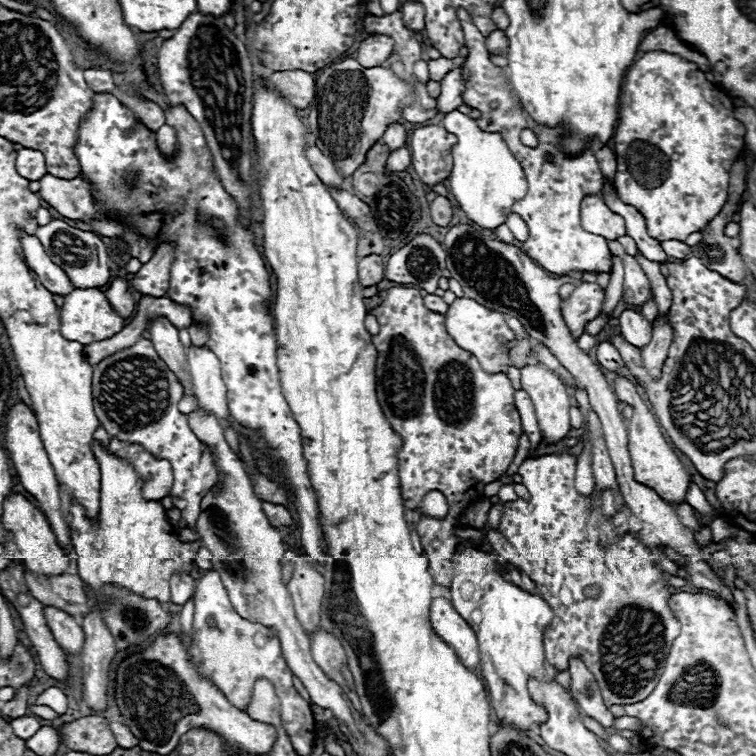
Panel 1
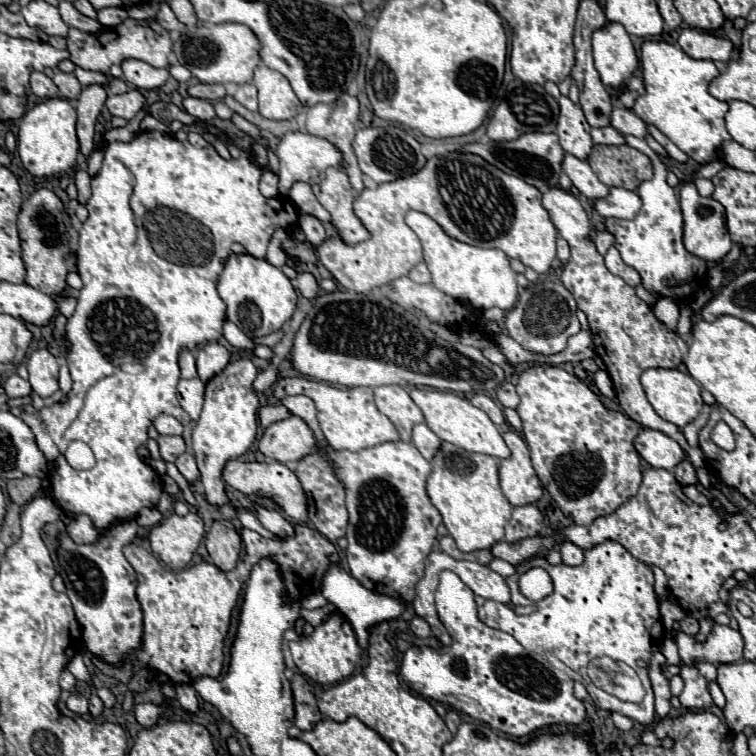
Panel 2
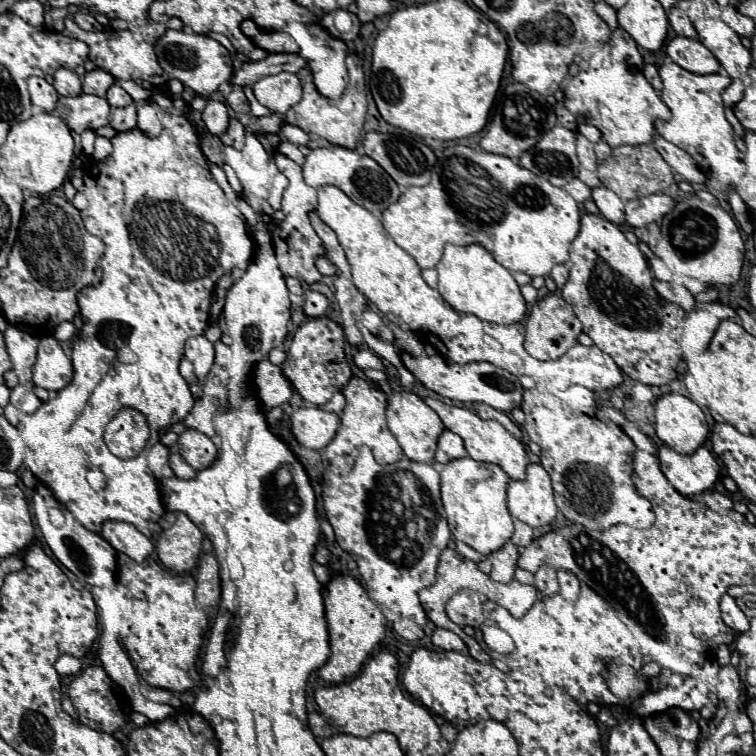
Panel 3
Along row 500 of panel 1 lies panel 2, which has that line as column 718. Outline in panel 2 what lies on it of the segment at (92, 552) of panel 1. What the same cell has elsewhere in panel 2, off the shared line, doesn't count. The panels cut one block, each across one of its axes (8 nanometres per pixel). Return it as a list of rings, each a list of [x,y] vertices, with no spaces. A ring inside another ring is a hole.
[[[644,42],[642,44],[642,78],[646,92],[638,96],[632,112],[644,122],[656,126],[668,140],[672,140],[694,162],[706,164],[718,160],[718,148],[730,134],[724,126],[724,114],[728,104],[710,96],[708,86],[718,76],[714,62],[694,60],[686,56],[678,46],[668,42]]]

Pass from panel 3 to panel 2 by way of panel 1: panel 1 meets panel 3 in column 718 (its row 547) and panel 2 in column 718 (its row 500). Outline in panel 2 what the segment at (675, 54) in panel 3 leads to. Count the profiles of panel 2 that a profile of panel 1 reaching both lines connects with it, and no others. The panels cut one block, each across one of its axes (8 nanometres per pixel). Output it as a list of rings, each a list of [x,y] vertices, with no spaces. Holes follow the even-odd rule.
[[[684,28],[678,38],[680,48],[696,60],[730,60],[732,54],[732,42],[726,38],[716,38],[704,30],[696,28]]]

